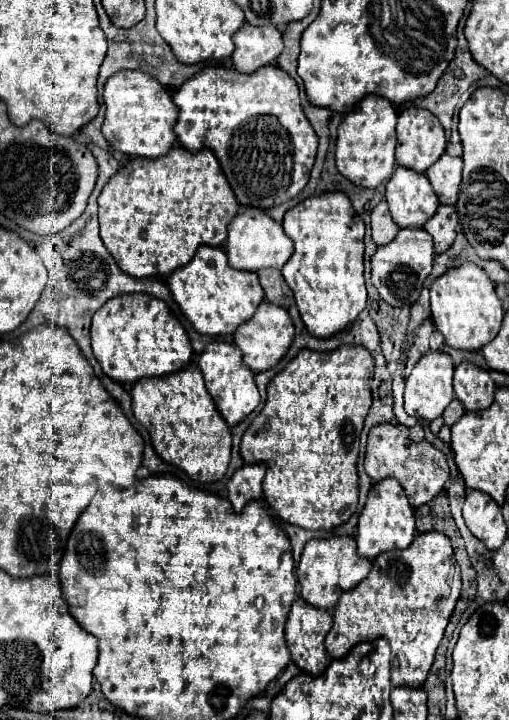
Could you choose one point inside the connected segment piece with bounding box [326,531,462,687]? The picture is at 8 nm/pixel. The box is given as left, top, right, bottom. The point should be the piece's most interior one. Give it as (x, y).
(408, 596)

